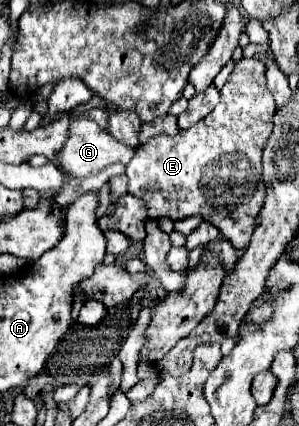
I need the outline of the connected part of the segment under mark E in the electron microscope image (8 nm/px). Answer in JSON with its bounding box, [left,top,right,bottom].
[126,58,276,252]

